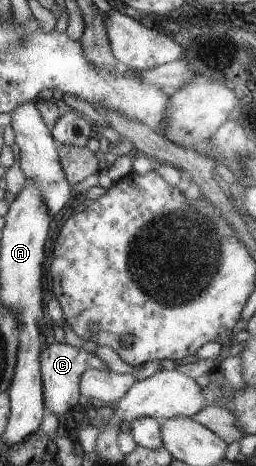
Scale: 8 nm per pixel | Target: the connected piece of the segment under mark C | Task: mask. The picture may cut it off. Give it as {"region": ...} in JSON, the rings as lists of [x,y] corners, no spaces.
{"region":[[[51,343],[42,353],[42,378],[46,407],[55,415],[62,416],[69,411],[83,408],[84,397],[81,391],[83,373],[89,370],[105,371],[107,365],[97,355],[83,348],[64,343]]]}

